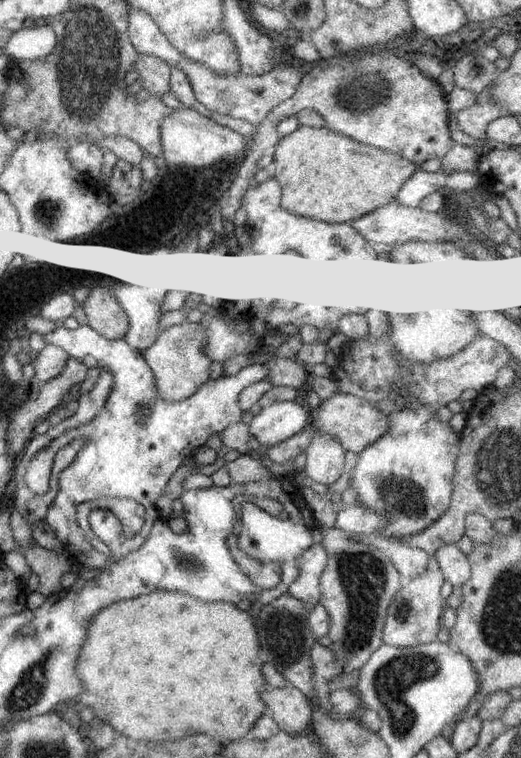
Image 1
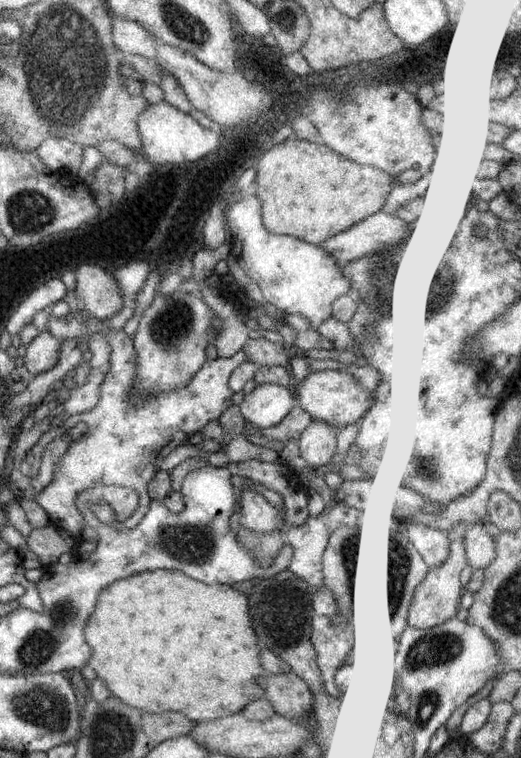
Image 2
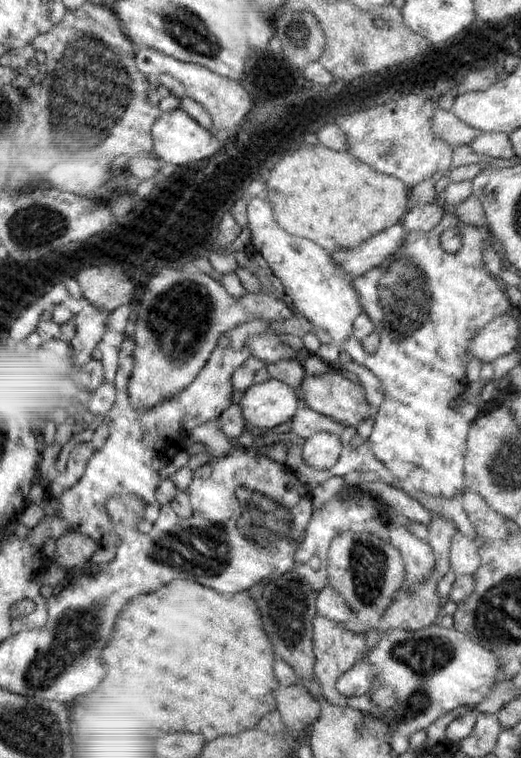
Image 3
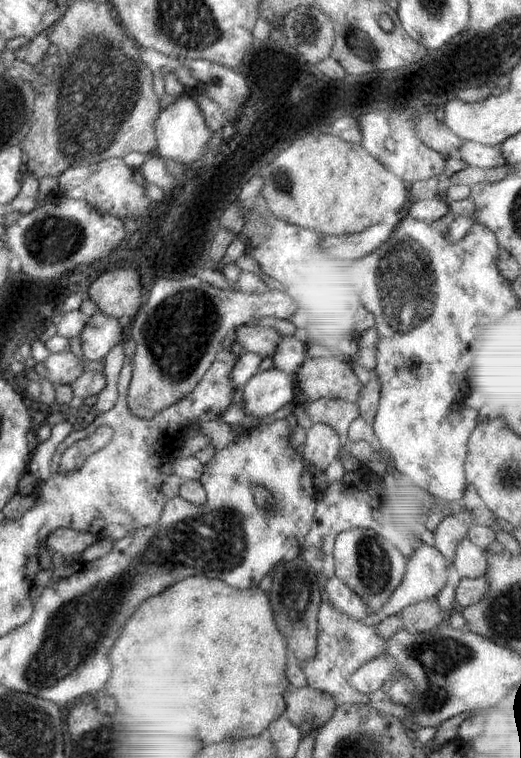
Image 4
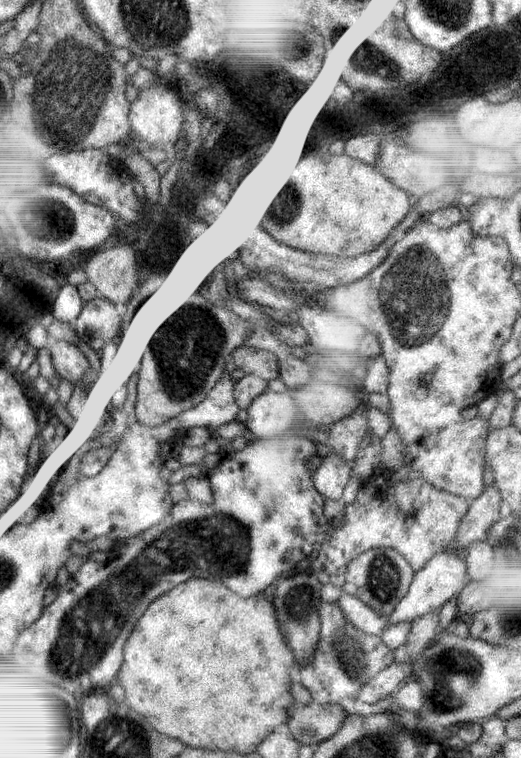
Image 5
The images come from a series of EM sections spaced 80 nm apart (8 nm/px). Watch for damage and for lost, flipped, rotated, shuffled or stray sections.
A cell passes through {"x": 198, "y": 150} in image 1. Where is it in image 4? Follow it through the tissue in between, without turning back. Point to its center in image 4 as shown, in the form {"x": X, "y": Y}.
{"x": 182, "y": 132}

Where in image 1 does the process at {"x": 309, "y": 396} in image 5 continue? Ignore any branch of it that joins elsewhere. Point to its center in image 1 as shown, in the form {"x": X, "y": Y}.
{"x": 356, "y": 424}

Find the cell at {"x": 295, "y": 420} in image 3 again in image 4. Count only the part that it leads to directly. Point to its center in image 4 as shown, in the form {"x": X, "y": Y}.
{"x": 337, "y": 413}

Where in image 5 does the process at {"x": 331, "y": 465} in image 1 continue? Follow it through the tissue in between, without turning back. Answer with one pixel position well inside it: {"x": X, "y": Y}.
{"x": 331, "y": 480}

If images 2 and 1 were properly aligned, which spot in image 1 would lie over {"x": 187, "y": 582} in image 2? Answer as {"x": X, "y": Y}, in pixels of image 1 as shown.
{"x": 199, "y": 603}

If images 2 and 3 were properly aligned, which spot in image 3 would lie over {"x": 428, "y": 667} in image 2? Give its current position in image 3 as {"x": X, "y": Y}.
{"x": 405, "y": 671}

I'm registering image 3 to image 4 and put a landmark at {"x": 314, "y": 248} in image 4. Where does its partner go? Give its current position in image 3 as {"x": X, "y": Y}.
{"x": 313, "y": 261}

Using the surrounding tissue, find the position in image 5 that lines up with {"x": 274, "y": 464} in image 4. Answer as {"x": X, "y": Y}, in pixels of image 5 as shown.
{"x": 283, "y": 484}

